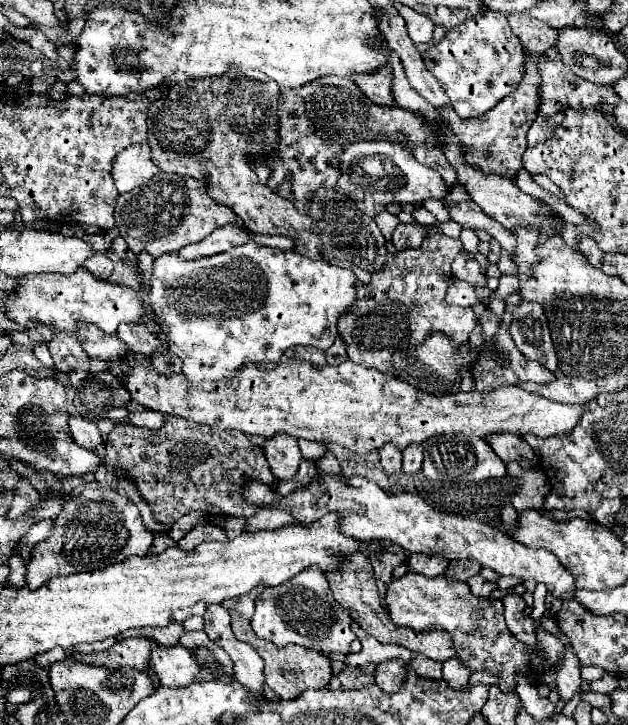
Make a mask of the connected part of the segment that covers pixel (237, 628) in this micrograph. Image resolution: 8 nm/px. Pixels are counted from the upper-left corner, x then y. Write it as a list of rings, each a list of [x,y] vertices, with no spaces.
[[[232,615],[232,631],[234,635],[252,645],[260,657],[264,659],[264,675],[266,675],[266,685],[274,691],[274,695],[278,699],[292,699],[292,697],[300,697],[300,693],[308,691],[308,689],[326,689],[330,685],[330,679],[332,679],[332,661],[320,653],[320,651],[312,651],[312,649],[306,649],[306,647],[300,647],[300,645],[286,645],[284,649],[272,645],[270,641],[264,641],[260,637],[256,637],[256,633],[252,631],[250,627],[250,621],[248,619],[240,619],[236,615]]]

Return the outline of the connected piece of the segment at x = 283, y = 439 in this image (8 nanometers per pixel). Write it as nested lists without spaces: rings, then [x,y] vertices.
[[[284,433],[274,435],[264,443],[264,455],[276,479],[292,479],[302,461],[298,441]]]

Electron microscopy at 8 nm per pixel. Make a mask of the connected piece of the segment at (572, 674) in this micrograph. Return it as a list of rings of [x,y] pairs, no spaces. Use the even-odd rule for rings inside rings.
[[[566,649],[566,657],[558,665],[556,677],[558,677],[558,693],[560,693],[560,699],[564,703],[568,703],[580,691],[580,685],[582,685],[580,663],[578,663],[578,657],[574,655],[572,649]]]

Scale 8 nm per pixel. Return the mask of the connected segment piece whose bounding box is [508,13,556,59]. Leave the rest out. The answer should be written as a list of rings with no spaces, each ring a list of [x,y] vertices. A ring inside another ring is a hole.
[[[512,13],[508,15],[508,23],[512,31],[520,37],[524,49],[534,55],[534,59],[556,43],[556,29],[548,27],[544,21],[528,13]]]

